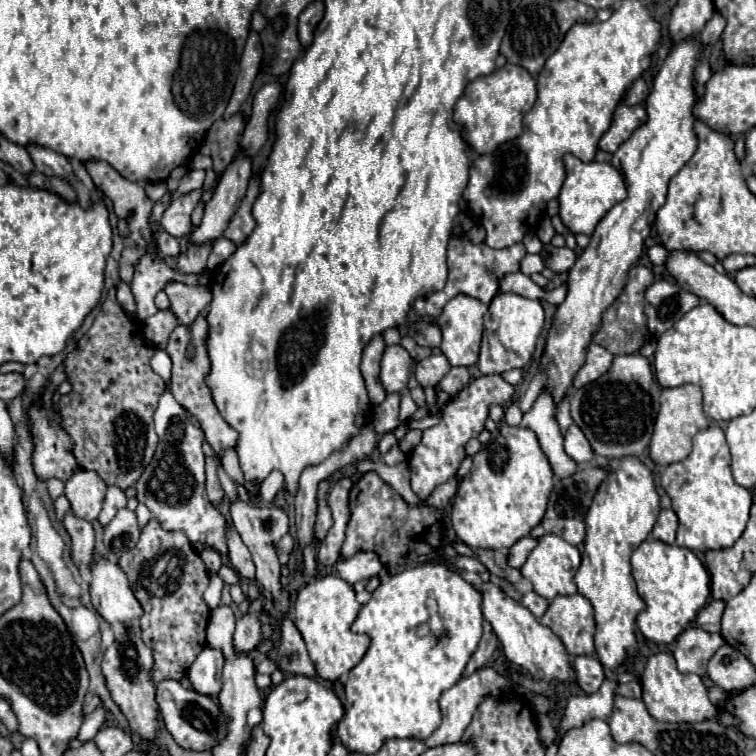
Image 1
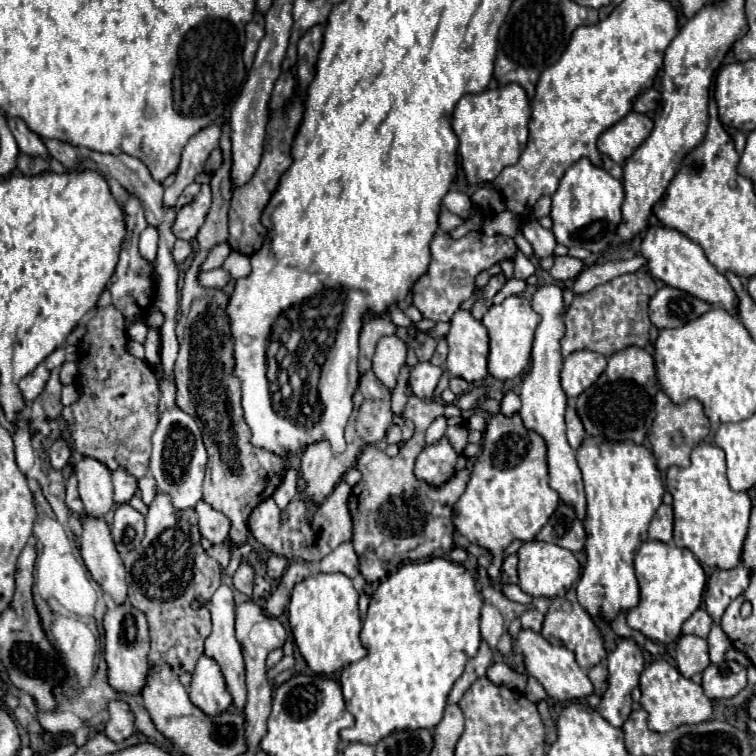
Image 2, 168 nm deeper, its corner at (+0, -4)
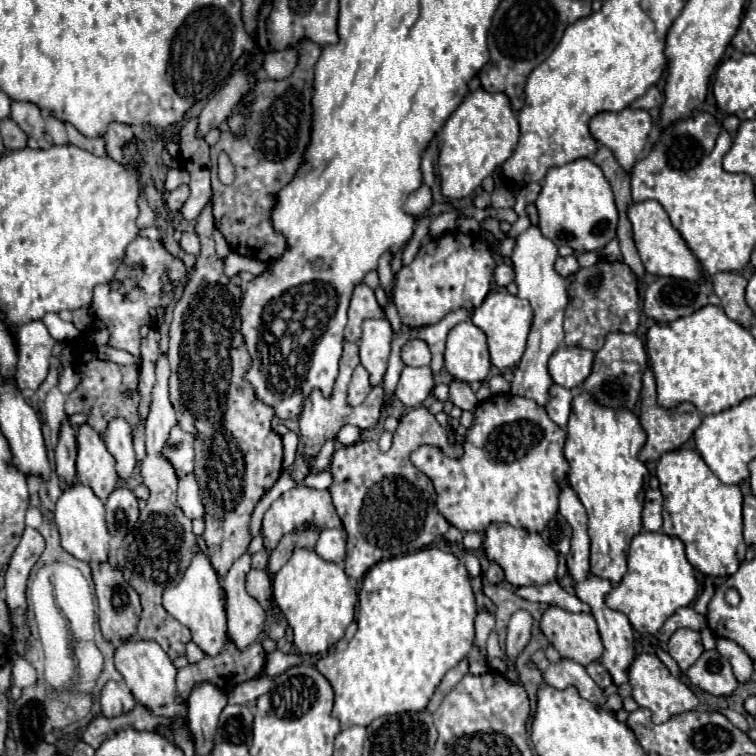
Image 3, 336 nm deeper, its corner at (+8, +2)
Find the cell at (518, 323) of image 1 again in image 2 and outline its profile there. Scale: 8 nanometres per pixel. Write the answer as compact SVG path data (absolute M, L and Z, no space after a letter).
M520 295L506 297L500 305L492 305L484 315L482 323L490 333L490 357L488 357L488 373L496 379L514 379L518 377L530 363L530 349L534 341L534 331L538 327L540 315L532 309L532 303Z

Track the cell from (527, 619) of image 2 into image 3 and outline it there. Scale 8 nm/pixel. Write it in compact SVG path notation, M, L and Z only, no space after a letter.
M516 611L508 623L508 637L506 637L506 655L510 661L516 659L516 655L526 647L530 641L534 619L528 611Z

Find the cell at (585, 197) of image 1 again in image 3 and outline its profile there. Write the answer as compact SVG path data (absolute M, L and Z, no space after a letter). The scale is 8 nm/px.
M576 159L560 167L550 167L536 199L536 209L540 231L558 247L568 245L576 253L598 251L616 237L618 211L612 189L602 169L590 159Z

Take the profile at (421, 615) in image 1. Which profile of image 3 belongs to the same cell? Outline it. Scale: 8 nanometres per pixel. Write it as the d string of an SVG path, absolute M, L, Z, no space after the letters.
M430 547L376 563L362 581L358 629L354 637L348 641L346 649L328 653L316 663L316 669L328 677L336 693L332 715L340 719L342 727L368 727L382 715L424 711L446 671L456 667L472 649L474 617L476 603L470 575L450 551Z

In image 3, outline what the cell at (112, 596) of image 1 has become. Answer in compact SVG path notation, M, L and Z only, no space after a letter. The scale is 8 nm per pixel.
M76 481L72 489L66 489L62 497L56 503L54 511L54 521L60 533L62 547L74 555L80 561L86 563L106 563L108 561L108 551L110 551L110 533L106 529L106 519L104 519L104 505L102 501L92 493L92 489L80 485Z

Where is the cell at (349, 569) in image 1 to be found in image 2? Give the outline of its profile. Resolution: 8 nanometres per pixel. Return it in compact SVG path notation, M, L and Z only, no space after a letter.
M340 543L330 555L326 555L320 561L320 571L324 573L344 573L350 579L354 579L356 575L360 575L358 571L358 557L352 549L352 543Z

